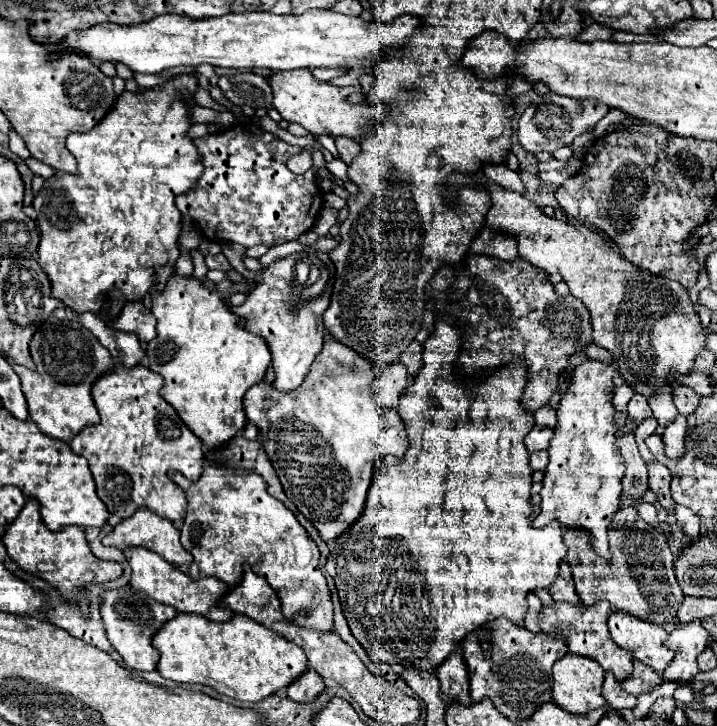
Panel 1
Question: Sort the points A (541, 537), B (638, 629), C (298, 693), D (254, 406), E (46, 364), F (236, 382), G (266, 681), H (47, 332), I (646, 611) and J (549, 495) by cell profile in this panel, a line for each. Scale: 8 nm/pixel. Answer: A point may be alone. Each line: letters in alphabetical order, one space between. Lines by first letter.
A
B
C
D
E H
F
G
I
J

